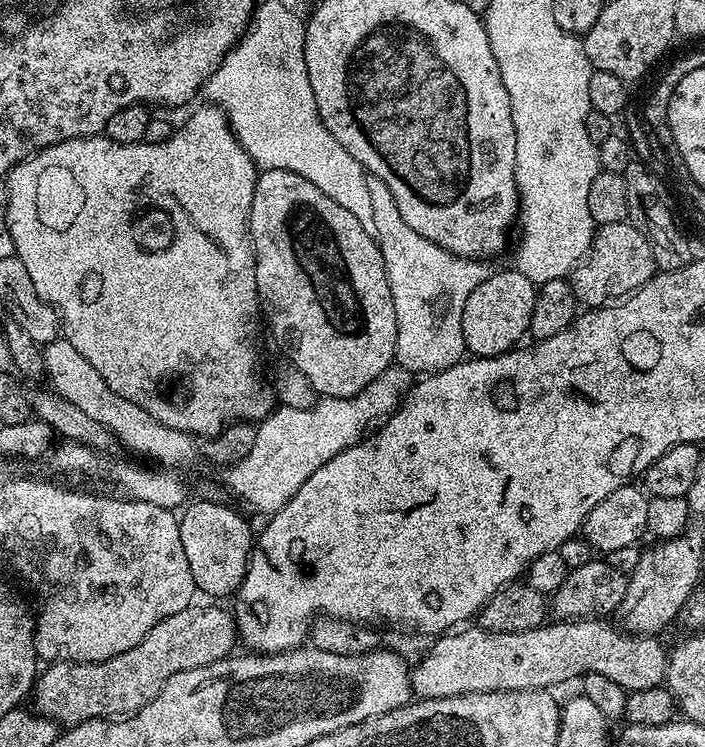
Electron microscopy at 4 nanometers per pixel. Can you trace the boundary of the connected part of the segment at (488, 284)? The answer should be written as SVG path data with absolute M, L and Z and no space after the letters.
M493 271L466 298L466 306L462 310L462 338L464 347L473 357L501 356L503 352L511 352L521 343L523 336L529 335L530 314L534 314L537 285L526 278L524 272Z

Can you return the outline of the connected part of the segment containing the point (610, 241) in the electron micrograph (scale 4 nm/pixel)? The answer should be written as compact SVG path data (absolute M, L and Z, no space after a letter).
M602 224L595 229L588 255L572 269L570 283L577 301L591 310L632 295L657 271L650 242L634 225Z

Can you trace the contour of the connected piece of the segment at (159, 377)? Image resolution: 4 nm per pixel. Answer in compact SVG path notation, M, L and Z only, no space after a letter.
M207 107L198 109L181 128L179 125L173 131L172 136L162 142L154 142L153 144L143 142L139 144L119 144L109 140L103 134L74 138L66 142L58 142L49 148L41 148L35 156L28 157L21 164L15 164L6 177L8 186L6 222L10 226L10 238L14 238L15 256L20 259L22 266L26 266L31 280L34 281L34 290L38 290L40 297L47 304L53 305L56 311L60 313L63 339L68 340L70 346L74 346L74 350L78 350L78 354L82 354L82 358L86 358L86 362L90 362L90 366L94 366L94 370L98 370L98 374L102 374L106 386L110 386L110 390L114 390L114 394L134 402L142 410L146 410L146 414L150 414L166 427L173 428L179 432L187 432L196 438L215 436L217 432L220 432L228 424L247 421L249 419L248 407L251 404L258 403L260 395L264 392L264 376L260 373L260 344L256 341L260 336L260 324L262 328L262 305L260 295L256 289L256 256L252 252L252 242L248 234L248 219L250 218L250 206L254 202L254 186L256 185L258 169L255 162L250 158L250 154L246 154L246 150L240 145L236 135L232 133L232 127L228 124L228 114L223 112L221 108Z

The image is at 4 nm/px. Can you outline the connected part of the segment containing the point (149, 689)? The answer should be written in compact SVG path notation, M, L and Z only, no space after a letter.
M204 602L208 604L193 603L186 610L178 610L178 614L170 614L138 646L118 654L114 658L106 658L102 662L52 662L48 668L39 673L34 685L34 700L36 696L35 711L39 715L54 718L57 725L71 726L81 724L87 720L103 720L105 718L123 718L131 716L142 706L146 706L154 697L174 678L174 674L182 674L182 670L198 670L198 666L210 666L210 662L227 660L233 655L235 644L238 644L238 633L233 613L219 608L219 603Z

